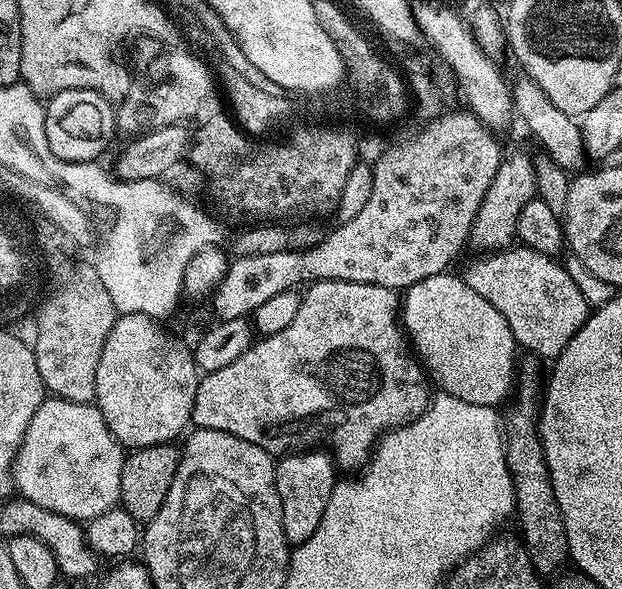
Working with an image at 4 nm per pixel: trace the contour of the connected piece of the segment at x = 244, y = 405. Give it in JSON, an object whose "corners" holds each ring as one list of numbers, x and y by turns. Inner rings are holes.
{"corners":[[320,279,316,283,307,284,303,292,300,308,294,321,282,329,282,333,274,333,257,338,252,346,238,357,238,361,230,361,230,365,222,365,222,369,214,369,207,372,199,380,197,396,194,397,191,422,199,429,214,429,222,433,230,433,234,437,242,437,242,441,250,441,258,445,263,451,267,451,273,457,283,456,293,449,303,448,305,445,316,445,319,439,325,439,329,443,330,454,339,470,356,473,372,457,373,450,385,431,393,427,401,427,403,423,413,423,419,415,426,410,430,402,430,379,423,366,418,362,406,332,398,316,402,311,402,299,397,292,391,291,382,285,362,285,354,281,342,281,341,279]]}

